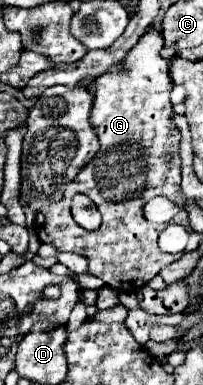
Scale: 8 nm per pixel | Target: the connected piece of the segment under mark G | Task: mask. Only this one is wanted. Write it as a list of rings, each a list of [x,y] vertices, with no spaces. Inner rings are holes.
[[[148,28],[122,62],[94,80],[90,120],[100,140],[100,152],[78,172],[76,180],[68,182],[64,200],[46,204],[36,212],[34,230],[40,242],[52,244],[60,252],[82,254],[88,260],[88,274],[94,274],[110,288],[124,292],[136,292],[166,264],[180,258],[180,254],[164,254],[156,246],[164,224],[150,224],[142,214],[144,204],[154,196],[168,196],[174,204],[186,204],[180,190],[180,130],[172,120],[170,102],[174,82],[170,78],[168,62],[160,56],[162,48],[162,34]],[[76,192],[90,196],[100,208],[102,224],[98,230],[84,230],[74,222],[70,198]]]

